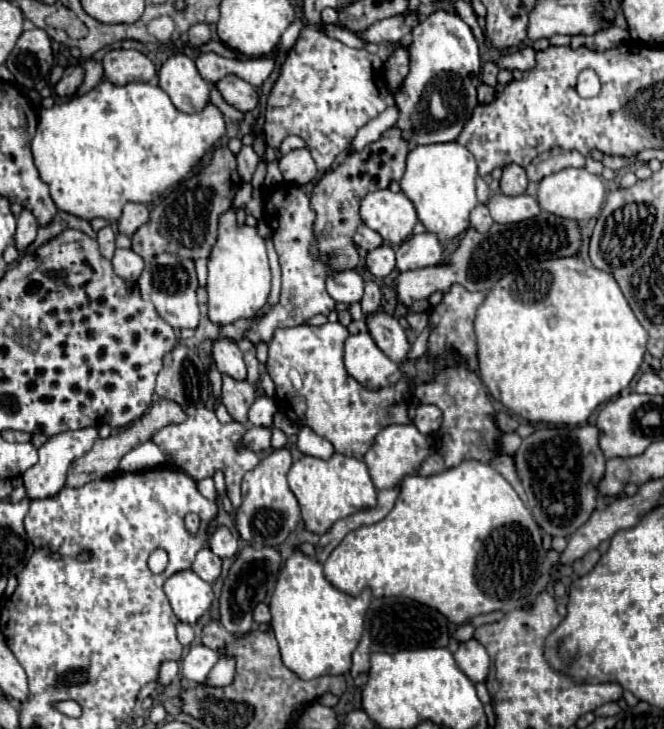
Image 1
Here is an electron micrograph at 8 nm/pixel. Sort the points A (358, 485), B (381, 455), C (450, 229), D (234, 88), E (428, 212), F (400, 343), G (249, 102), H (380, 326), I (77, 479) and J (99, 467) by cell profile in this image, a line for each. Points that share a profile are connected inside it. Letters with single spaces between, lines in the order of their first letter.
A
B
C E
D G
F H
I J

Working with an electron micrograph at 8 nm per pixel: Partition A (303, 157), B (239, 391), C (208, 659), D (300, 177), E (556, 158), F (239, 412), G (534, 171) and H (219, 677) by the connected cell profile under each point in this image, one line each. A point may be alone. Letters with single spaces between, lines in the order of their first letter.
A D
B F
C
E G
H

